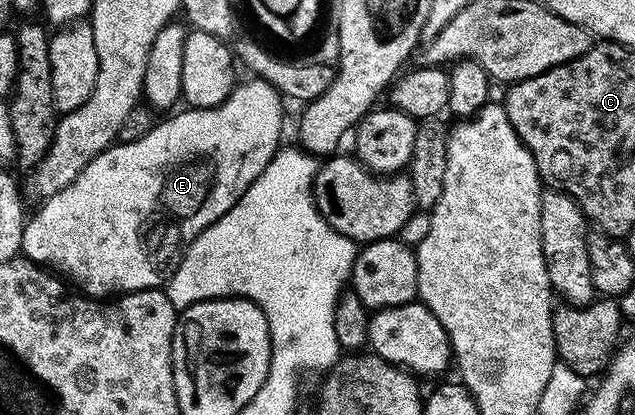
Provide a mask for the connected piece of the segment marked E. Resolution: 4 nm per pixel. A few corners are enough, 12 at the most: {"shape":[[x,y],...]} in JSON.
{"shape":[[258,79],[114,143],[21,253],[94,299],[156,289],[271,163]]}

